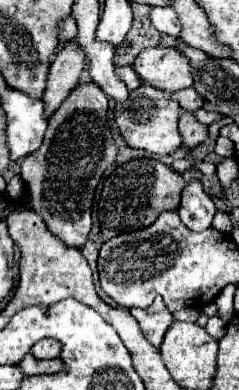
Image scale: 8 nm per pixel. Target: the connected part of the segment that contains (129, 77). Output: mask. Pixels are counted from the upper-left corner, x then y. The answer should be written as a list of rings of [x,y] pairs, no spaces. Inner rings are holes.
[[[122,66],[122,68],[116,68],[116,70],[118,70],[118,78],[124,80],[128,90],[134,90],[134,88],[138,88],[142,84],[142,80],[136,76],[136,72],[130,66]]]

